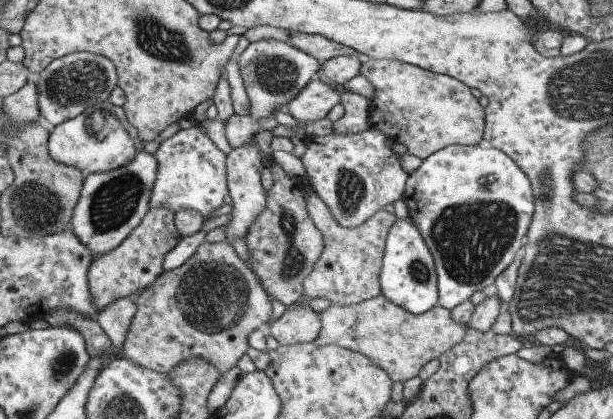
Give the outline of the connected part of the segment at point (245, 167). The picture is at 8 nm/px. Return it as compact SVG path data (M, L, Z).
M251 135L251 142L248 145L244 145L235 149L232 149L228 154L225 154L225 165L226 165L226 174L227 174L227 194L229 198L231 198L231 214L230 214L230 222L226 226L224 226L225 230L225 240L231 243L233 238L244 238L247 230L249 229L252 221L257 218L258 213L264 208L265 205L265 196L266 191L260 185L260 172L262 172L262 164L260 163L260 158L258 156L258 152L256 152L256 148L258 148L253 141L253 136Z

